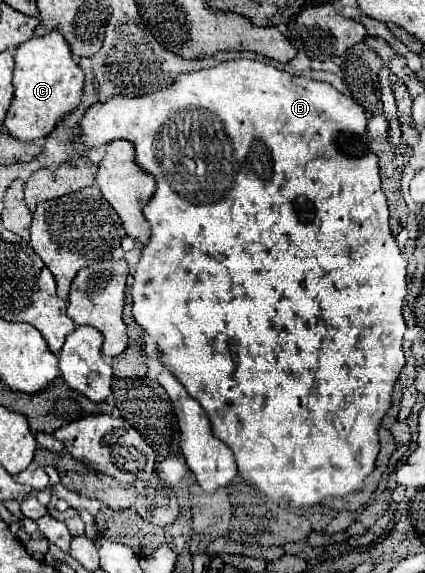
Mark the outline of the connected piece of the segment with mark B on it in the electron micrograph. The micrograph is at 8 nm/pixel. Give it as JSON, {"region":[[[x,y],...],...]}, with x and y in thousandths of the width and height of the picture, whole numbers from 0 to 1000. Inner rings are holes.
{"region":[[[548,103],[548,106],[515,106],[501,117],[487,120],[464,120],[464,124],[445,124],[421,131],[402,148],[332,166],[332,169],[285,169],[271,166],[261,173],[252,173],[247,180],[224,180],[214,190],[200,194],[200,201],[191,204],[186,218],[181,218],[181,243],[162,246],[176,250],[176,257],[200,257],[200,260],[224,260],[247,253],[252,246],[266,243],[294,243],[318,257],[318,284],[346,298],[346,305],[365,309],[369,316],[369,330],[365,340],[351,347],[351,354],[336,361],[336,375],[355,393],[355,417],[341,428],[332,452],[322,459],[322,473],[313,480],[313,553],[318,560],[360,588],[360,595],[369,599],[369,606],[384,613],[388,620],[388,634],[402,640],[407,654],[435,672],[435,679],[445,682],[445,689],[487,717],[496,742],[501,742],[501,756],[529,770],[548,791],[553,791],[553,805],[562,822],[591,839],[600,843],[624,864],[633,864],[647,878],[675,878],[685,885],[722,885],[722,881],[746,881],[755,871],[765,867],[807,867],[826,857],[840,857],[854,850],[859,832],[878,822],[882,815],[882,801],[892,791],[892,763],[887,763],[887,749],[896,742],[901,724],[915,717],[920,710],[920,689],[925,689],[925,672],[953,637],[953,623],[948,623],[948,581],[953,581],[953,560],[944,550],[944,536],[948,536],[948,518],[958,515],[958,473],[953,473],[953,455],[939,442],[939,431],[929,424],[929,414],[920,410],[915,400],[915,361],[906,351],[906,340],[896,333],[896,312],[892,312],[892,288],[887,288],[887,271],[873,264],[868,257],[868,243],[864,243],[864,204],[859,194],[845,180],[835,180],[826,169],[807,166],[802,159],[793,159],[779,145],[765,141],[741,141],[741,138],[722,138],[722,134],[694,134],[680,131],[675,124],[661,124],[642,113],[614,110],[614,106],[591,106],[591,103]]]}

